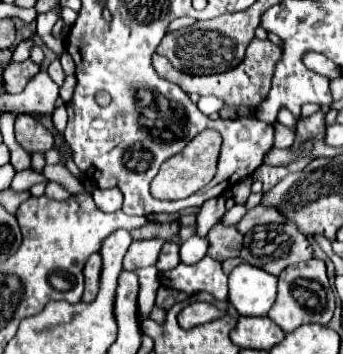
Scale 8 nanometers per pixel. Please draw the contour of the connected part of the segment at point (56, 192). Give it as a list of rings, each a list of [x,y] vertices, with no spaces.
[[[48,182],[48,186],[46,186],[46,196],[52,198],[52,200],[64,200],[64,198],[70,196],[70,192],[68,192],[62,184],[58,184],[58,182]]]

